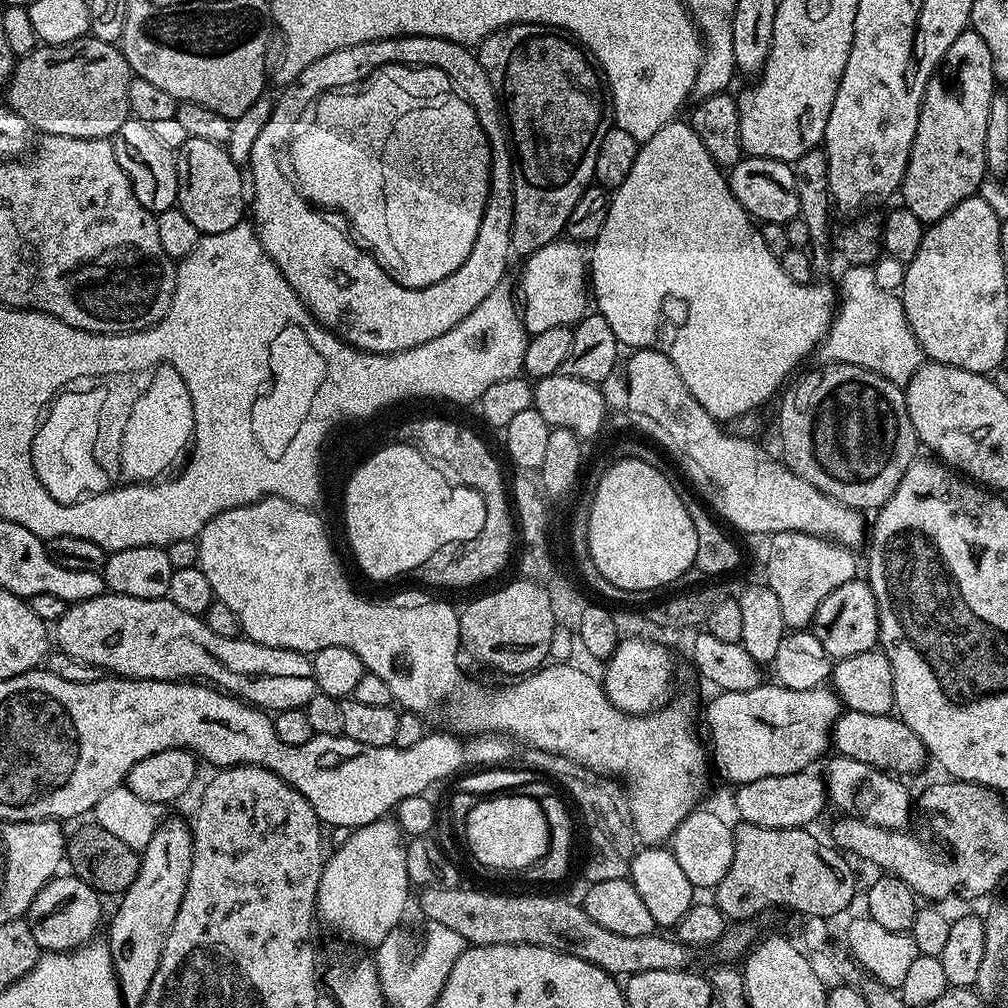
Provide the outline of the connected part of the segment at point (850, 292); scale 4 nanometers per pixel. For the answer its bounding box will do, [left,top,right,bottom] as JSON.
[816,265,926,384]

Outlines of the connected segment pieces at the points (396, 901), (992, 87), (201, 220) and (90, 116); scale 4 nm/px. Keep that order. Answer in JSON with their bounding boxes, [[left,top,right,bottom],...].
[[316,818,410,946],[898,30,997,226],[176,136,246,234],[6,35,134,140]]

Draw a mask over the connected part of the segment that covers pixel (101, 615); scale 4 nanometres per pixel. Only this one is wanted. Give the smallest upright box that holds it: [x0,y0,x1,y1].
[54,594,318,714]

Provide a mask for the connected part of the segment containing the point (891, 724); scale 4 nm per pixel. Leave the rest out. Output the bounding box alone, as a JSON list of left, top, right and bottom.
[830,711,930,774]

